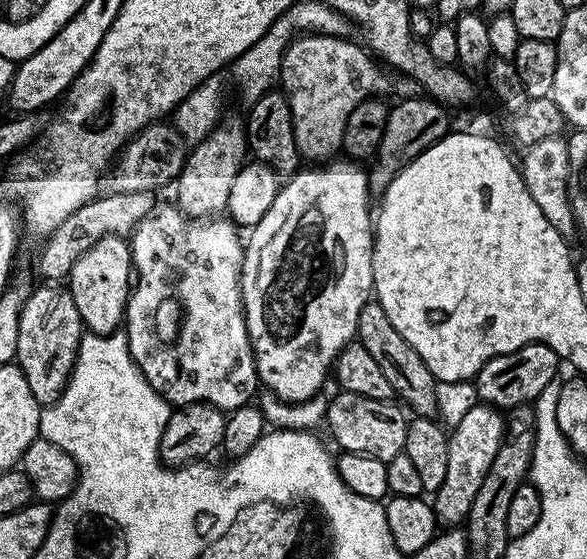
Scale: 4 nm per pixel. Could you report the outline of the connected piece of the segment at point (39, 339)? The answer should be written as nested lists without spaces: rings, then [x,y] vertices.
[[[42,285],[34,287],[26,298],[20,313],[20,329],[16,337],[16,365],[32,389],[39,405],[55,403],[70,381],[74,363],[78,360],[78,346],[84,334],[82,318],[72,301],[69,290],[62,285]]]

